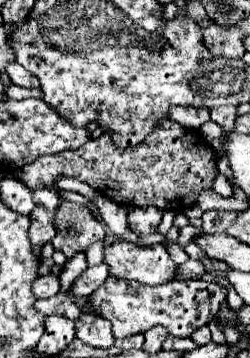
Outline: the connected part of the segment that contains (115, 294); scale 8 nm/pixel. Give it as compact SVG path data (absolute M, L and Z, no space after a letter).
M108 277L102 287L98 287L90 301L94 311L112 321L114 337L130 337L144 333L154 325L162 325L172 337L190 337L202 325L208 325L212 317L218 315L220 303L226 297L226 287L210 281L170 281L166 285L142 285L134 281L122 281L118 277Z

